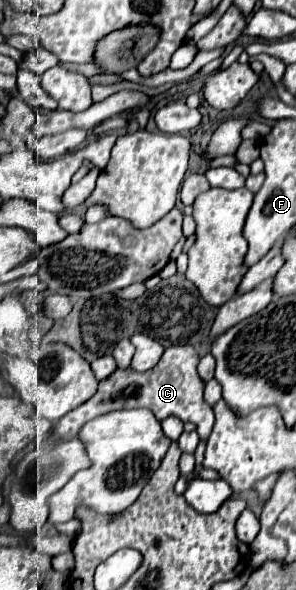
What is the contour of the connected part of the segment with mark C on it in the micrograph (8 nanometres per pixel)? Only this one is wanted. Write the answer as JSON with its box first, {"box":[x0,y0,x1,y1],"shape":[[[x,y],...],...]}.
{"box":[43,345,215,447],"shape":[[[171,345],[165,349],[161,361],[151,371],[131,371],[127,369],[115,369],[107,379],[99,381],[97,393],[81,403],[77,409],[69,411],[65,417],[61,417],[49,431],[49,435],[43,439],[45,447],[55,447],[55,443],[63,443],[63,439],[71,439],[71,435],[77,435],[77,431],[91,419],[115,411],[115,409],[135,409],[135,407],[147,407],[153,411],[153,415],[161,421],[165,417],[179,417],[181,421],[191,421],[197,425],[197,433],[202,440],[207,441],[211,435],[211,427],[215,425],[213,409],[203,399],[203,379],[197,373],[199,355],[191,345]]]}

